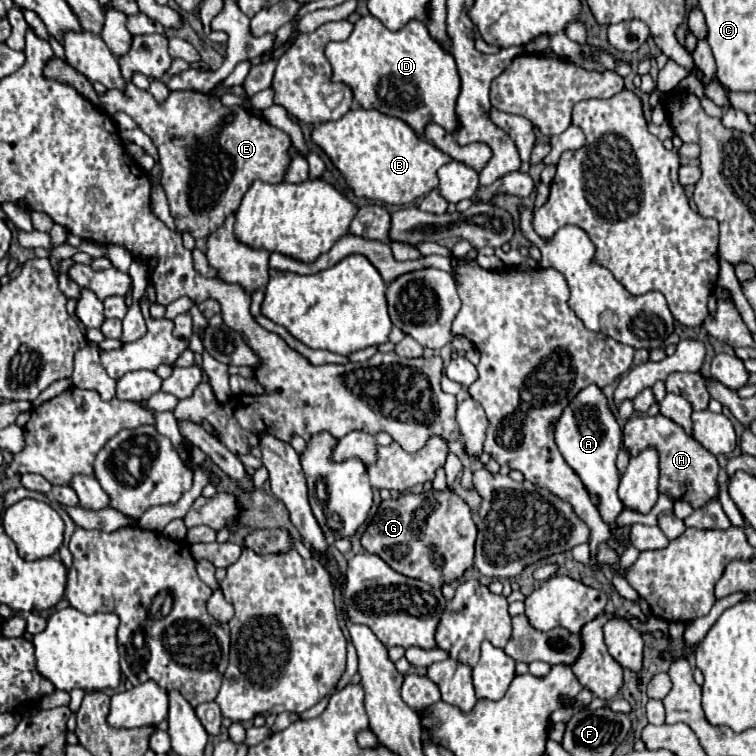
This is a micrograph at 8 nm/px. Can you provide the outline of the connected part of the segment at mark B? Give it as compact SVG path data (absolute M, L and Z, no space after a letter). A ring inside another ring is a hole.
M354 108L336 122L318 124L312 140L328 154L356 196L404 206L426 196L438 186L438 168L452 158L418 134L400 118L390 118L376 110Z

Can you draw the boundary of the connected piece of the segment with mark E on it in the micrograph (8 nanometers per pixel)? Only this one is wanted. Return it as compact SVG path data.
M56 56L44 66L44 76L56 82L70 84L80 96L90 100L94 106L102 106L108 114L126 112L130 118L136 120L136 124L152 138L154 146L158 148L158 156L162 162L162 188L166 192L170 214L176 222L176 228L178 232L190 232L194 238L206 238L212 232L216 232L216 228L224 222L224 218L236 212L244 192L250 188L254 180L260 178L262 182L268 182L268 184L282 182L282 176L290 164L288 134L270 126L264 118L254 116L242 106L228 108L214 96L206 98L202 104L188 104L188 92L170 92L164 104L156 104L150 92L136 88L132 82L128 82L122 90L110 88L104 94L98 94L92 82L80 70L68 64L68 60L62 60Z

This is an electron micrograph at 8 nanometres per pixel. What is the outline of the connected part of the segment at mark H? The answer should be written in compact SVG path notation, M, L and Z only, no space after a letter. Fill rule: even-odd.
M634 416L628 418L624 424L624 448L630 452L632 458L636 458L642 450L654 448L660 456L660 484L658 490L666 494L672 502L684 500L694 510L702 508L710 500L718 500L720 488L718 488L718 460L714 454L704 450L692 436L684 432L682 426L668 420L666 416Z

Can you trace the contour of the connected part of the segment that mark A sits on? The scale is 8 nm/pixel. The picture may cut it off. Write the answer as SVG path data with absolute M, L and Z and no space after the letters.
M584 388L572 404L564 410L564 416L556 422L556 444L564 456L564 460L570 464L570 468L582 478L586 490L594 496L598 496L598 512L606 524L612 526L612 536L618 544L624 544L624 526L616 526L618 514L624 510L616 488L620 482L618 470L616 470L616 456L622 444L622 430L606 406L606 398L600 388Z

